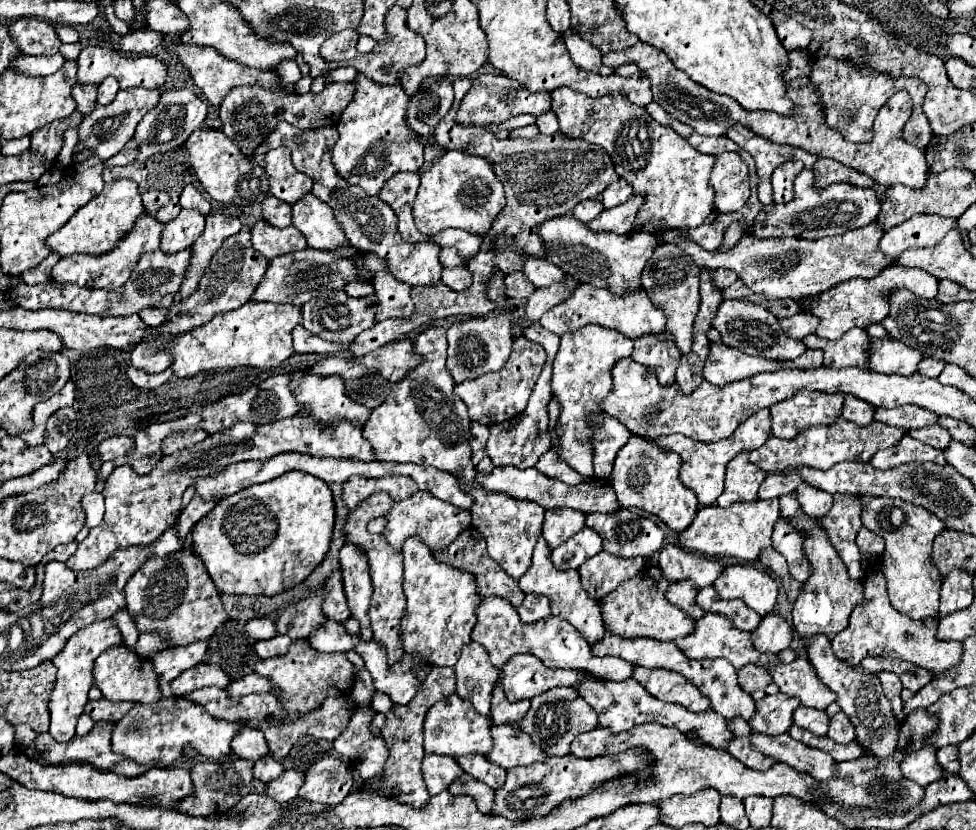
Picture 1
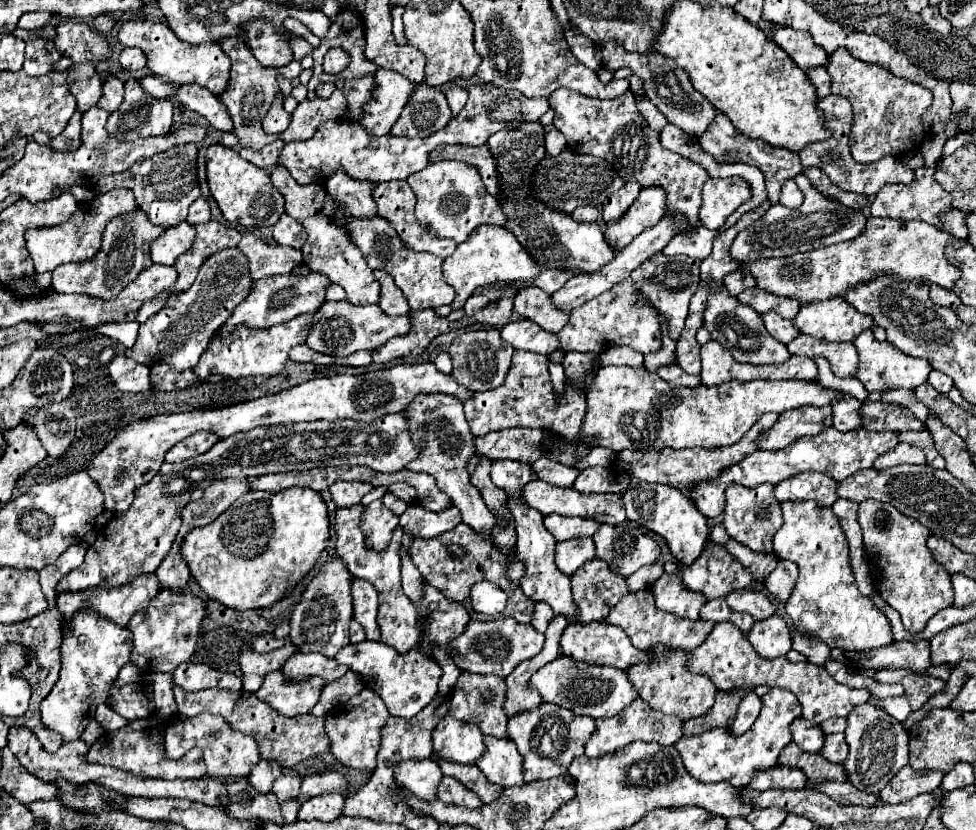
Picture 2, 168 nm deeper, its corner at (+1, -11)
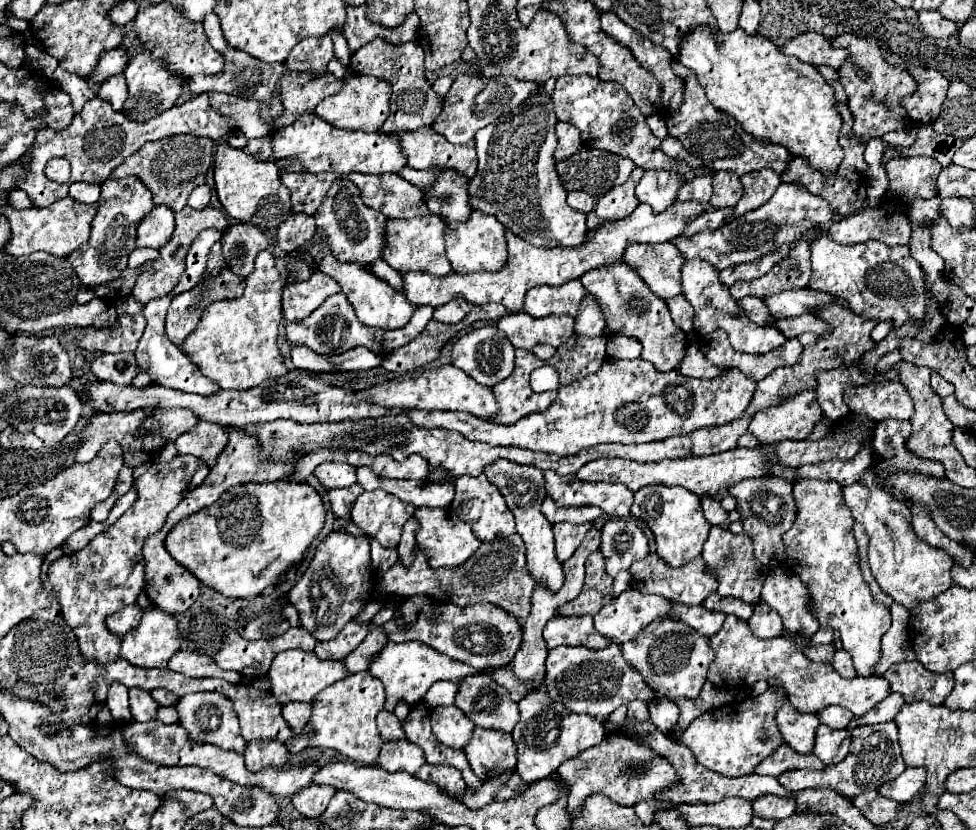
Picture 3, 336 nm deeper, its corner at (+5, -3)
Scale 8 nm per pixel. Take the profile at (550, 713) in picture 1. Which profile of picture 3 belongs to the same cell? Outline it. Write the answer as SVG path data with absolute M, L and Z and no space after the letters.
M536 689L518 701L520 721L512 731L518 747L518 765L516 771L524 783L552 775L560 763L576 757L580 751L600 743L606 737L602 723L592 715L578 715L568 711L562 703L556 703L548 697L544 689Z

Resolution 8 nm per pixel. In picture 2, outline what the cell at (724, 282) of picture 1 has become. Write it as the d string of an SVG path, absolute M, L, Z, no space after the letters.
M736 269L736 271L732 271L732 273L728 273L724 277L724 285L730 291L730 295L736 297L736 295L740 295L746 289L756 287L756 279L752 279L752 275L748 275L748 271Z

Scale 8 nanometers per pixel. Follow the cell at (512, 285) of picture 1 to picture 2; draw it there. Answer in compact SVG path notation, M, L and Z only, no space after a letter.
M526 287L520 291L520 295L516 295L514 311L524 319L532 319L550 333L558 333L568 323L568 313L556 311L550 295L536 287Z

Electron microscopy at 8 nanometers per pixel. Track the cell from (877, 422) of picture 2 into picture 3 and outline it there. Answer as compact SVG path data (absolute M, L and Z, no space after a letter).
M880 381L878 385L850 387L844 391L846 405L856 413L870 417L872 421L882 419L912 419L914 405L898 381Z

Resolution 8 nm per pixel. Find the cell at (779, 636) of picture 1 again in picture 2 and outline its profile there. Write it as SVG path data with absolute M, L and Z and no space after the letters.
M772 615L766 621L754 623L748 633L752 647L766 659L776 659L792 649L792 635L786 621L780 615Z

